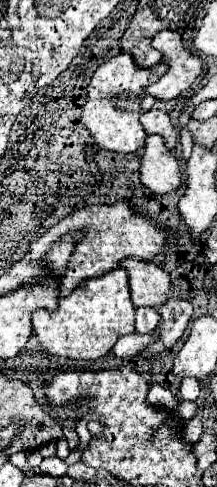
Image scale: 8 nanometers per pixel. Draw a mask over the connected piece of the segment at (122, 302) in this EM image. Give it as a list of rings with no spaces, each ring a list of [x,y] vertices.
[[[117,267],[101,277],[91,277],[83,281],[67,297],[59,299],[59,309],[49,313],[47,309],[37,309],[33,313],[33,329],[41,345],[57,357],[85,359],[93,361],[109,353],[121,335],[135,333],[135,307],[129,297],[127,271]]]

